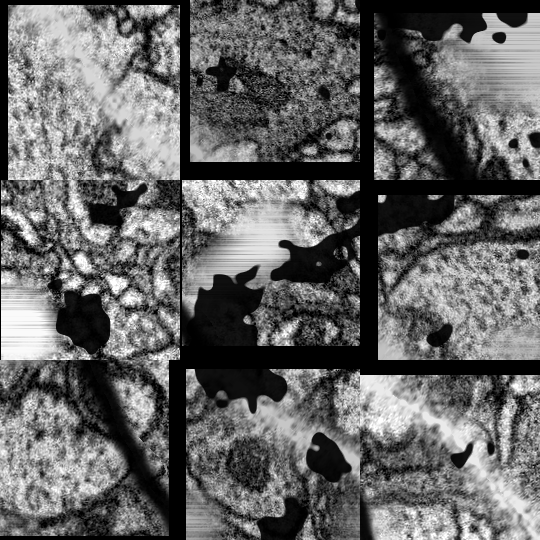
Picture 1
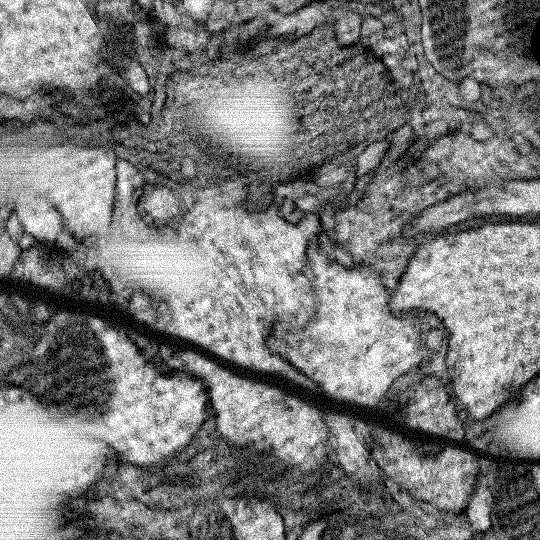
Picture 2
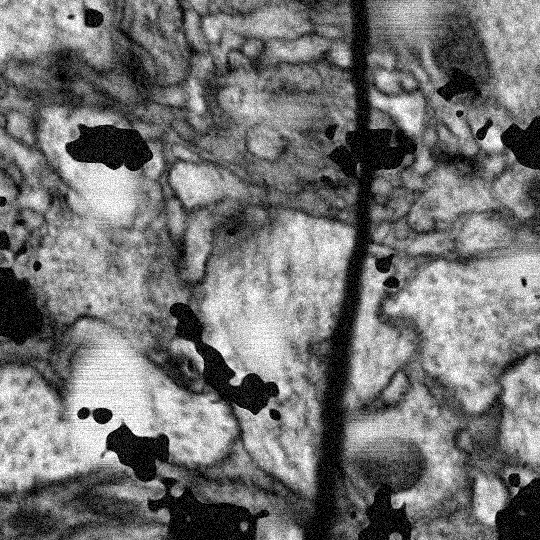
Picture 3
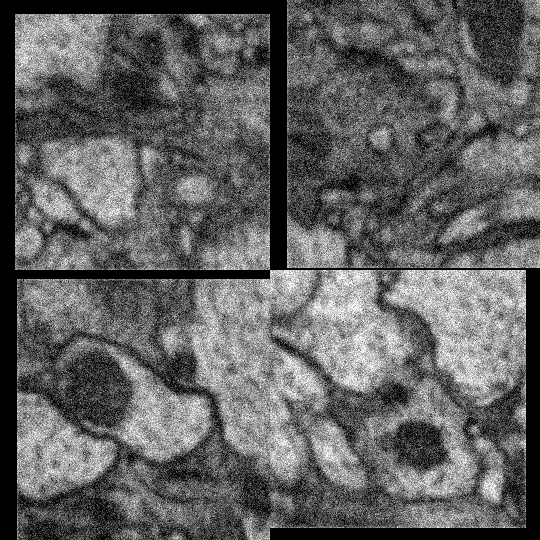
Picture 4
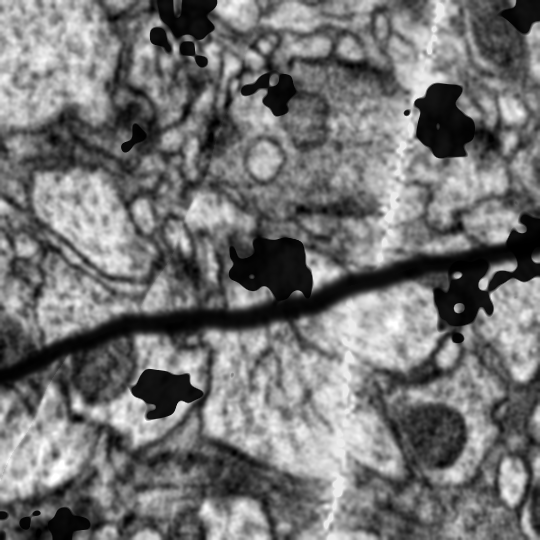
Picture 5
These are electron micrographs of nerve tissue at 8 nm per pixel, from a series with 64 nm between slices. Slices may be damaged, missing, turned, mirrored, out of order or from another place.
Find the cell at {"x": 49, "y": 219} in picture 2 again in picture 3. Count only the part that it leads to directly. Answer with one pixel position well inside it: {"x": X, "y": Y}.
{"x": 35, "y": 165}

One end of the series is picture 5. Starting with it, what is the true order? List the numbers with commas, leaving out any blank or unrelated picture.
5, 3, 4, 2, 1

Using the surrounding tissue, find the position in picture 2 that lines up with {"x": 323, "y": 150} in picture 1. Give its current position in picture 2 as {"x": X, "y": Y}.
{"x": 318, "y": 183}

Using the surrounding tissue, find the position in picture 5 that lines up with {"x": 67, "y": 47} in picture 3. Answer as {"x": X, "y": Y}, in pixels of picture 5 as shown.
{"x": 61, "y": 109}

